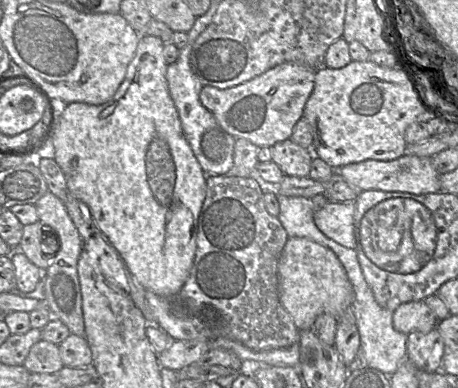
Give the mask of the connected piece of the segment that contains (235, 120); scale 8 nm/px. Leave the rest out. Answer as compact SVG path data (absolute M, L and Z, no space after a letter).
M286 62L230 88L205 85L199 98L226 132L235 138L245 138L259 148L272 147L290 139L294 126L303 117L305 105L314 89L316 70Z

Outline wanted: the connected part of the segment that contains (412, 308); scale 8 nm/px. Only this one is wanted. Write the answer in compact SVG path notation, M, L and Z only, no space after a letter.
M423 300L403 303L393 311L395 330L406 335L411 332L428 333L436 328L438 322Z

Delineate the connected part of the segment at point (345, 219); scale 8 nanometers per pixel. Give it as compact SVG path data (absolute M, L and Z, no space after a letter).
M328 201L322 209L314 212L313 219L325 236L344 247L356 249L354 214L354 201Z

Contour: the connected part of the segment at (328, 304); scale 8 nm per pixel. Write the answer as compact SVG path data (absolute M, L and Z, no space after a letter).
M289 237L283 248L278 261L278 293L282 306L299 331L311 330L321 314L339 318L353 302L353 287L336 254L301 237Z

